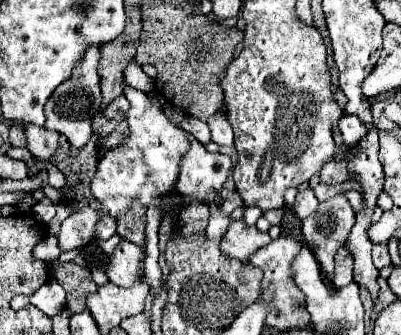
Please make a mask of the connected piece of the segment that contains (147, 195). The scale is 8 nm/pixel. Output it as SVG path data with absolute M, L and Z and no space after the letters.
M126 83L124 97L130 101L130 109L126 113L130 133L120 147L108 149L100 157L98 171L90 187L94 199L100 203L100 209L110 213L112 217L120 215L122 209L128 207L128 203L134 199L148 207L154 197L168 193L178 179L178 161L188 149L188 133L172 125L160 109L160 105L164 105L164 99L150 97L144 91L138 91Z

